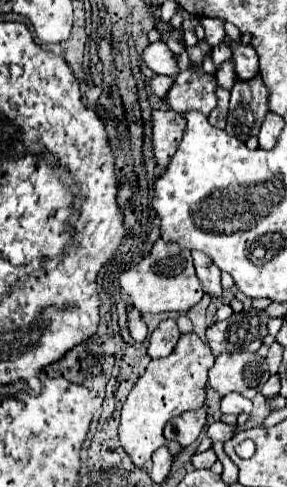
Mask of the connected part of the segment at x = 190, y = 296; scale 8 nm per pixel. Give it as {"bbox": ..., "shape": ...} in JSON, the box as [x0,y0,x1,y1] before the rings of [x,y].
{"bbox":[120,238,204,314],"shape":[[[162,238],[154,244],[152,252],[146,258],[142,258],[142,262],[138,262],[134,268],[126,270],[120,276],[120,288],[132,300],[134,308],[138,308],[144,314],[146,312],[186,312],[192,306],[196,306],[204,296],[202,284],[198,282],[198,276],[192,264],[190,250],[182,250],[178,244],[166,242]]]}

